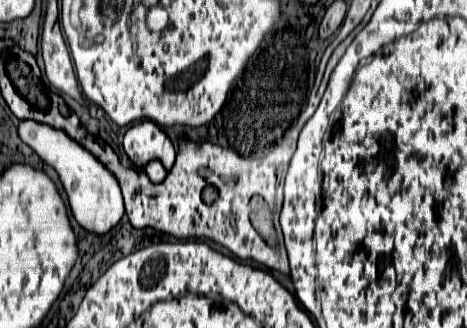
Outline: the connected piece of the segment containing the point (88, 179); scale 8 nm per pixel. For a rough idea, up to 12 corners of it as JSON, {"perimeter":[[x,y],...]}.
{"perimeter":[[19,125],[51,165],[75,221],[105,235],[123,217],[117,177],[67,133]]}

